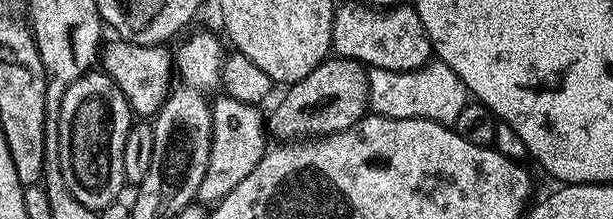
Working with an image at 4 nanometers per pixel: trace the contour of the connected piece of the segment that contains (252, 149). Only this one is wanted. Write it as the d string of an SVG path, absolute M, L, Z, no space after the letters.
M219 96L213 102L213 137L211 139L210 162L200 182L197 200L202 203L222 201L248 176L260 163L260 159L268 152L266 137L268 129L264 124L264 113L261 108L245 105L234 97Z

